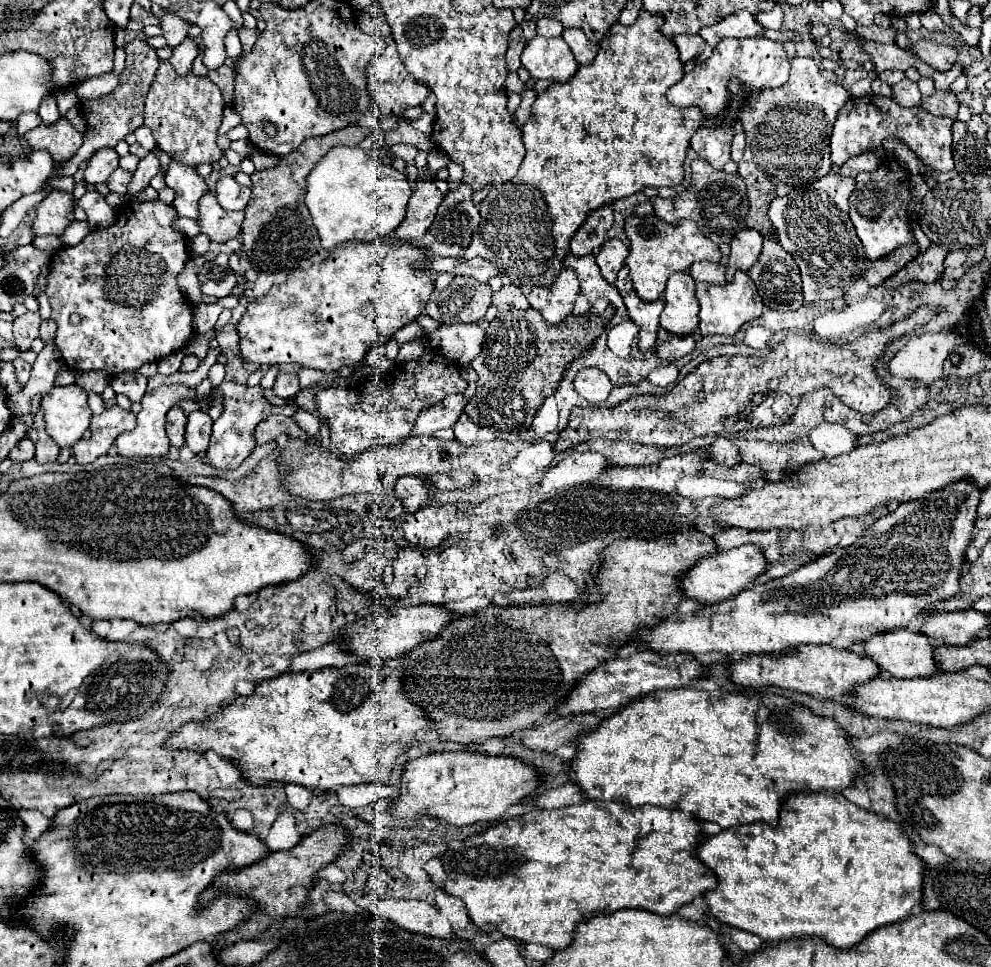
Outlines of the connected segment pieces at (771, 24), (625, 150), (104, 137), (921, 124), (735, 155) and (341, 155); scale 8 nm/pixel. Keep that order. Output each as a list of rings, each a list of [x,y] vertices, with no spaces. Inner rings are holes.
[[[776,4],[770,12],[758,12],[754,14],[756,20],[760,20],[764,24],[764,28],[774,28],[774,30],[780,30],[782,26],[782,18],[784,18],[784,10],[782,10],[782,4]]]
[[[644,8],[640,10],[638,20],[634,22],[634,26],[624,26],[620,22],[612,24],[610,30],[608,30],[608,34],[600,40],[600,44],[598,44],[600,50],[598,50],[598,54],[596,54],[596,58],[594,58],[592,64],[578,66],[576,74],[568,82],[550,84],[546,92],[542,92],[542,94],[536,96],[536,102],[532,104],[532,120],[528,120],[522,126],[522,140],[524,140],[524,146],[526,146],[526,156],[522,160],[522,164],[520,164],[518,174],[514,176],[514,180],[498,186],[496,190],[492,188],[492,192],[488,194],[488,198],[480,202],[480,216],[482,216],[482,220],[480,220],[478,232],[474,232],[472,242],[466,248],[466,252],[464,252],[464,260],[480,256],[480,258],[488,260],[488,262],[496,264],[496,268],[500,268],[502,274],[512,284],[522,286],[522,288],[552,284],[556,280],[556,276],[560,274],[562,266],[564,266],[564,258],[568,254],[570,240],[572,240],[574,232],[586,220],[586,216],[588,216],[590,210],[596,210],[596,208],[600,208],[604,204],[610,204],[610,202],[614,202],[618,198],[630,196],[630,194],[642,190],[644,186],[658,186],[660,188],[660,186],[676,186],[676,184],[682,182],[682,178],[684,178],[682,162],[684,162],[684,156],[688,152],[692,134],[702,126],[702,112],[698,112],[698,108],[674,108],[674,104],[670,104],[666,100],[666,90],[672,84],[676,84],[678,80],[682,80],[684,66],[678,60],[678,50],[674,48],[674,42],[660,32],[662,24],[664,24],[664,16],[662,14],[652,14],[652,12],[646,12]]]
[[[132,40],[126,44],[124,50],[126,50],[126,68],[120,74],[118,88],[102,98],[86,100],[80,104],[80,110],[88,122],[88,128],[84,132],[84,144],[64,166],[58,166],[58,170],[54,170],[54,174],[60,174],[60,176],[76,174],[80,162],[88,160],[94,152],[98,152],[102,148],[114,148],[118,144],[118,140],[122,140],[126,134],[134,132],[138,126],[144,124],[144,120],[142,120],[144,98],[150,90],[150,84],[154,82],[154,76],[158,70],[158,56],[156,56],[156,50],[150,48],[150,44],[144,40]]]
[[[862,96],[850,98],[846,106],[838,112],[834,122],[834,130],[830,136],[830,160],[836,166],[842,166],[850,156],[856,156],[864,150],[874,150],[882,144],[884,138],[904,140],[910,150],[936,172],[954,170],[952,160],[952,124],[954,120],[948,116],[934,116],[924,108],[900,108],[892,98],[884,96]]]
[[[738,132],[732,138],[732,160],[740,162],[742,156],[744,156],[744,132]]]
[[[334,146],[306,178],[306,206],[318,228],[324,250],[332,250],[348,240],[384,240],[404,220],[406,204],[412,196],[406,174],[372,158],[360,146]]]

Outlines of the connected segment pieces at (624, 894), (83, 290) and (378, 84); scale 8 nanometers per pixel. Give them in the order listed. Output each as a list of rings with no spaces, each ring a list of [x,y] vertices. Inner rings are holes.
[[[596,800],[578,804],[578,806],[564,806],[564,808],[556,808],[556,810],[534,808],[528,814],[504,820],[498,826],[492,826],[482,834],[466,838],[462,842],[462,846],[464,846],[462,852],[456,852],[454,848],[450,848],[442,856],[446,874],[448,874],[444,888],[450,896],[456,896],[466,904],[468,916],[482,932],[496,932],[498,930],[508,938],[516,938],[522,942],[538,942],[538,944],[550,946],[554,950],[566,950],[566,946],[570,946],[570,942],[574,940],[574,932],[576,932],[578,924],[586,922],[586,918],[590,918],[594,914],[614,914],[624,908],[644,908],[650,912],[658,912],[662,916],[670,916],[670,914],[676,914],[676,910],[680,910],[682,906],[690,904],[696,896],[704,896],[704,892],[714,890],[718,886],[714,872],[710,872],[706,868],[706,864],[702,864],[702,860],[698,860],[698,846],[700,846],[698,836],[700,834],[702,834],[700,820],[694,820],[694,816],[686,816],[684,812],[670,812],[668,808],[654,808],[654,806],[630,808],[630,806],[622,806],[622,804],[598,804]]]
[[[132,200],[120,210],[116,224],[104,230],[94,230],[80,244],[64,246],[52,256],[46,294],[52,306],[52,320],[58,324],[54,342],[70,370],[102,370],[108,376],[116,376],[126,370],[136,372],[142,364],[156,362],[178,352],[190,342],[194,334],[194,306],[176,284],[190,252],[186,236],[172,228],[176,218],[178,214],[174,212],[174,206],[168,206],[162,200]],[[74,312],[82,318],[78,326],[70,324],[70,316]],[[82,324],[86,324],[86,340],[82,340]]]
[[[392,36],[386,38],[386,50],[380,52],[372,62],[370,62],[370,68],[366,70],[366,76],[368,76],[368,90],[370,90],[370,96],[376,104],[376,110],[380,114],[394,114],[394,116],[402,116],[402,112],[410,106],[420,106],[428,94],[432,92],[426,84],[414,80],[404,64],[400,62],[398,58],[398,52],[396,52],[396,42]]]

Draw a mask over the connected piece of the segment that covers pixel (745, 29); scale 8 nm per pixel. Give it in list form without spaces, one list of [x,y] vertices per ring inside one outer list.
[[[738,10],[732,16],[726,16],[718,24],[702,28],[698,34],[710,44],[716,46],[722,38],[754,38],[762,36],[764,28],[754,20],[754,16],[746,10]]]

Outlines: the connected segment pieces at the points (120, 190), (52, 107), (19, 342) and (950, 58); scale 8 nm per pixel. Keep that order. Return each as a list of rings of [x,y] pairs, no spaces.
[[[116,168],[114,172],[112,172],[112,176],[108,178],[108,188],[112,190],[112,192],[116,192],[116,194],[124,194],[126,192],[126,186],[130,184],[130,180],[132,180],[132,176],[134,176],[134,172],[130,172],[130,170],[124,170],[124,168]]]
[[[46,96],[44,102],[40,104],[40,110],[38,110],[42,122],[46,126],[50,124],[56,124],[56,120],[60,120],[60,114],[58,114],[58,108],[56,108],[56,102],[54,102],[54,96]]]
[[[26,312],[14,320],[14,344],[20,350],[30,350],[32,340],[38,336],[40,322],[42,320],[38,312]]]
[[[920,40],[912,48],[926,64],[930,64],[938,72],[948,72],[956,62],[956,50],[934,40]]]

